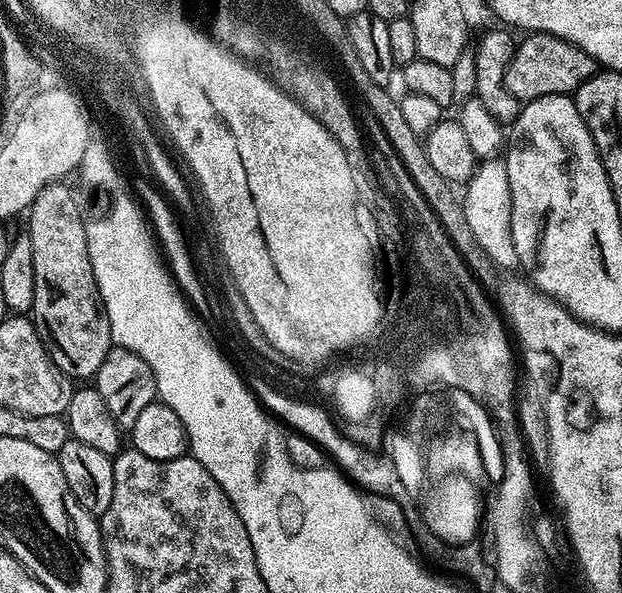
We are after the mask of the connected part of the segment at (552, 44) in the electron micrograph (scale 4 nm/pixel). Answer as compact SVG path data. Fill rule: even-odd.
M533 32L525 35L517 43L516 53L512 55L510 66L506 70L506 86L510 94L521 102L534 98L546 98L546 94L562 94L567 96L575 93L582 82L593 76L598 65L590 54L586 54L577 44L551 36L548 32Z

